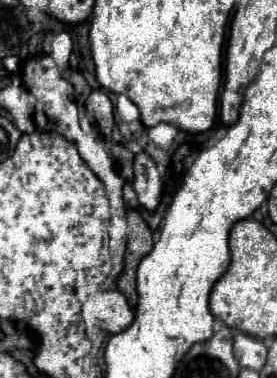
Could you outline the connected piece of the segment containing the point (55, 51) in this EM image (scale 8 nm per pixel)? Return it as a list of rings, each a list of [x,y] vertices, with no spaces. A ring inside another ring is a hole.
[[[61,31],[53,37],[53,43],[51,43],[51,57],[55,59],[55,63],[59,67],[65,67],[69,63],[69,55],[71,55],[71,49],[73,49],[73,41],[69,37],[69,33]]]

